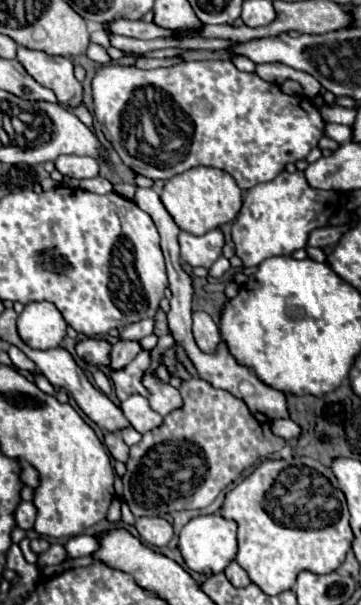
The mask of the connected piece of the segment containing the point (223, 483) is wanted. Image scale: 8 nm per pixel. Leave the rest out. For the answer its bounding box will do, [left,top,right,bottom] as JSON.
[122,380,286,516]

